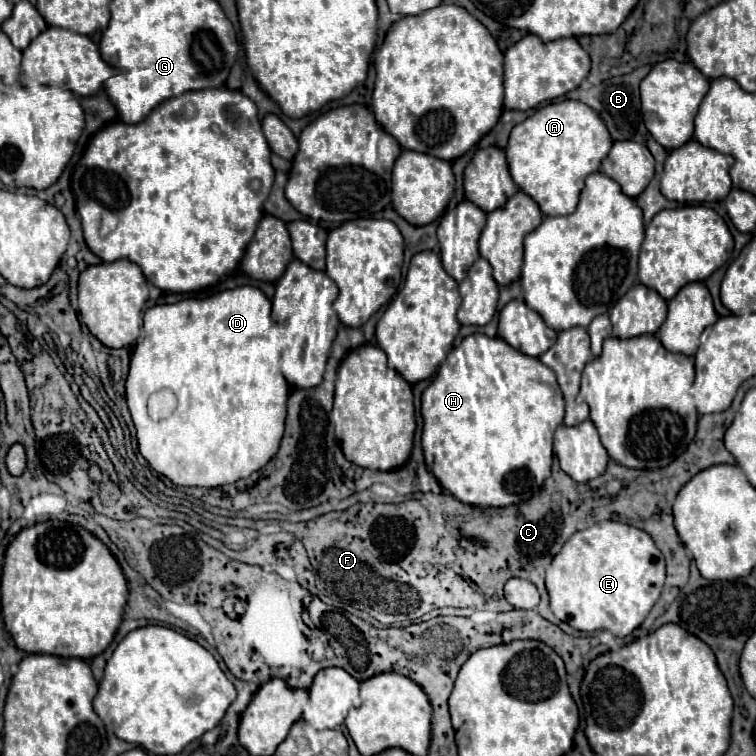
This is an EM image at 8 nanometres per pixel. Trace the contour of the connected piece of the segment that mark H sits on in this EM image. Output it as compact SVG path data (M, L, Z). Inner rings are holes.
M473 333L453 349L433 383L421 395L423 451L427 469L443 489L477 507L507 507L533 497L551 475L553 433L563 423L565 401L555 373L539 359L511 349L499 337Z

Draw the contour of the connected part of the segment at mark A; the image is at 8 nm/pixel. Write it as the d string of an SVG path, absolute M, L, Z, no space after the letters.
M559 101L537 109L523 123L515 125L505 149L509 173L515 185L525 191L543 215L571 215L585 187L585 177L597 173L613 141L601 117L581 101Z

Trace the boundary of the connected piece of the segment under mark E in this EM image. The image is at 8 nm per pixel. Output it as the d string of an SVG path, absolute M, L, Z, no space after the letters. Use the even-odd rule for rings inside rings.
M601 521L575 533L547 569L551 611L577 631L611 631L617 637L631 635L661 595L665 583L665 559L653 539L631 525Z

